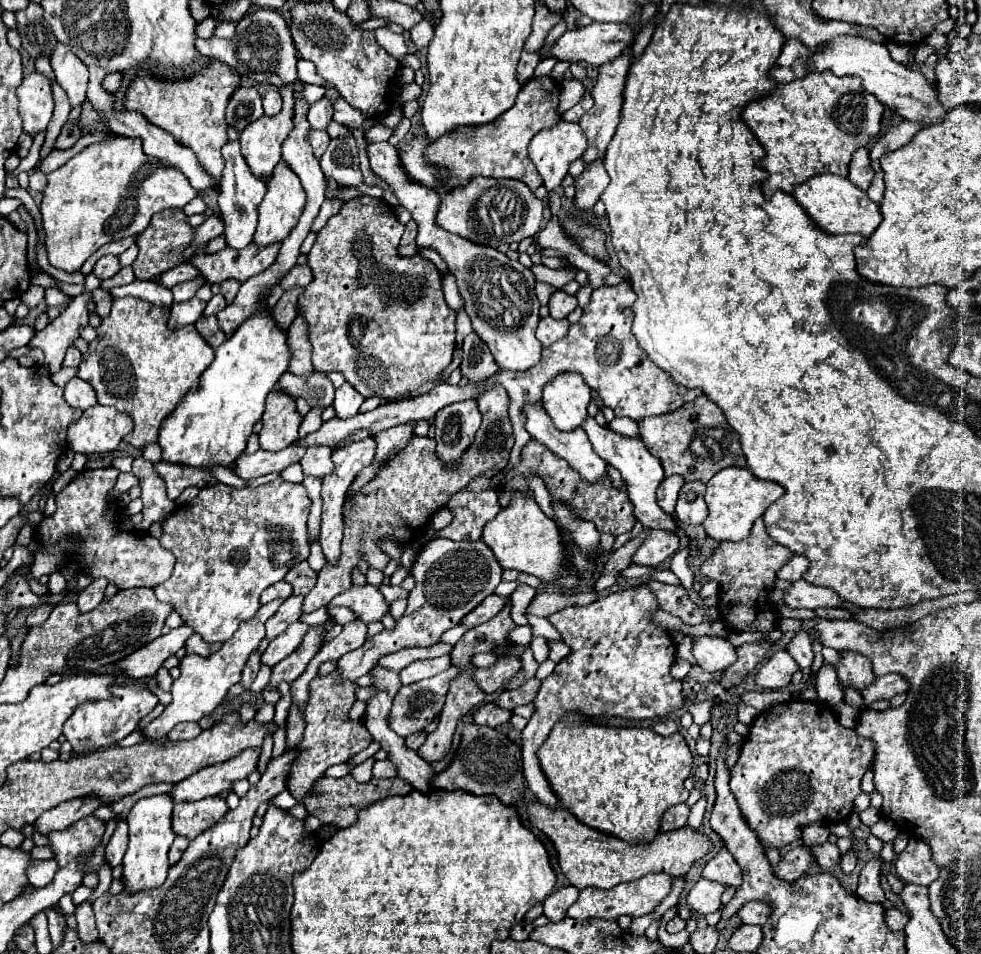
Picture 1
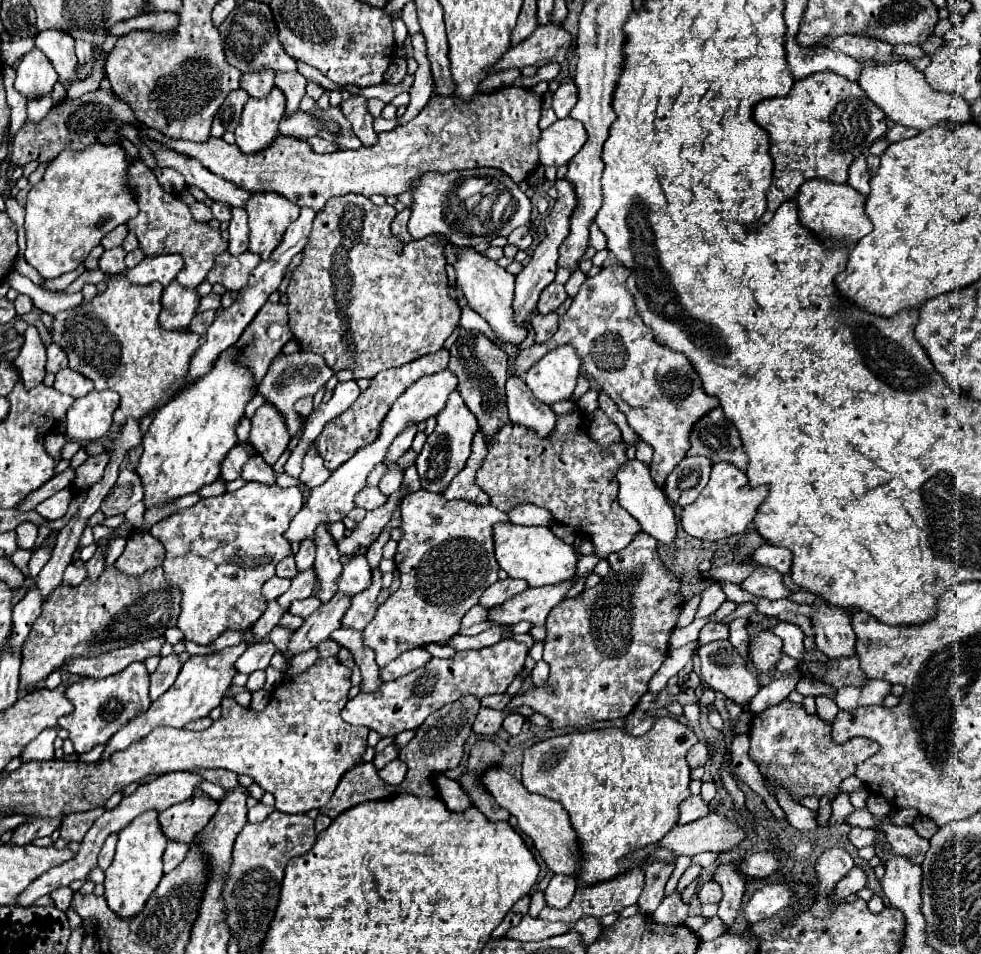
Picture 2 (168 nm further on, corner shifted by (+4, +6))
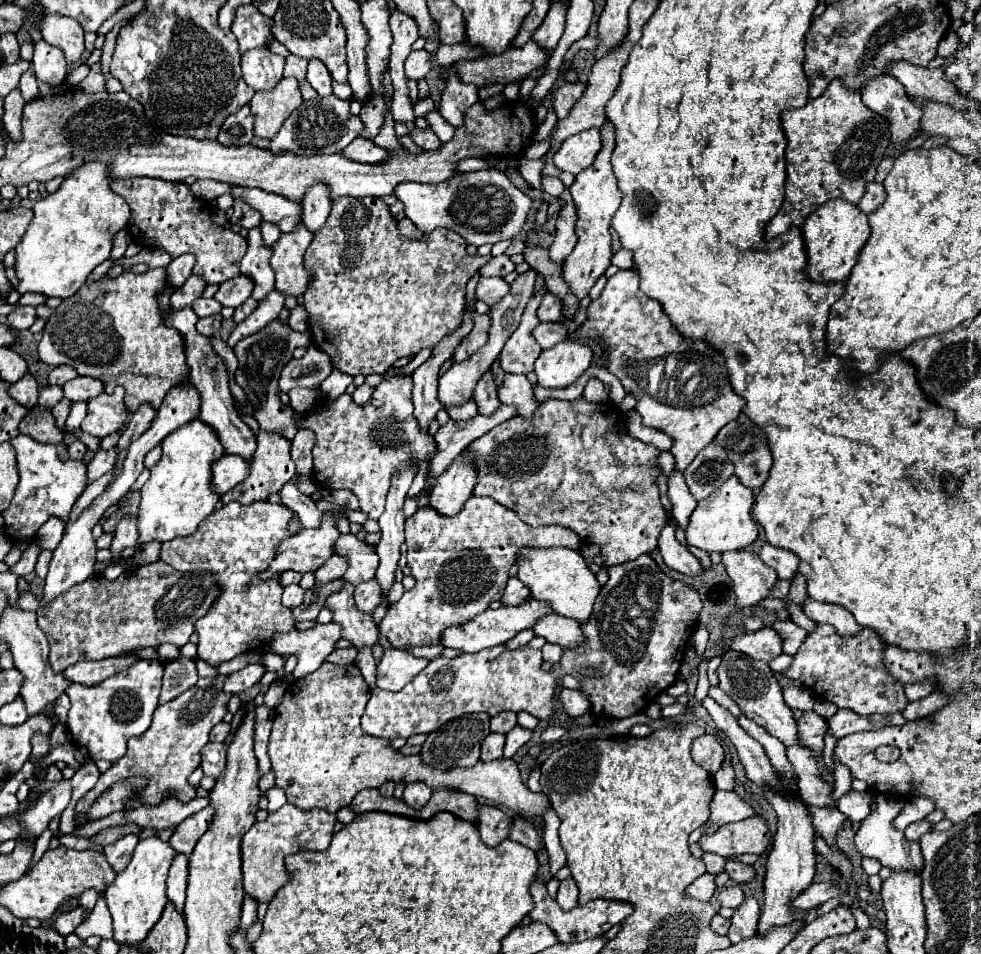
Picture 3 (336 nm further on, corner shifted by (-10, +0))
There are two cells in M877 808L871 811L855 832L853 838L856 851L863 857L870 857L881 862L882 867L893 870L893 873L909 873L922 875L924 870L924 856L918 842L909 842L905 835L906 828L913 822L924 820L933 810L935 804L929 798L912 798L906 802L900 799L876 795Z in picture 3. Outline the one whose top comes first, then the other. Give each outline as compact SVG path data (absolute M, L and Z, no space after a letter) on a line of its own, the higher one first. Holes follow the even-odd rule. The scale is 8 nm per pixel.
M876 795L876 797L877 808L860 822L860 828L855 832L853 840L856 851L863 857L878 860L882 867L893 870L893 873L922 875L924 856L922 856L918 842L909 842L902 832L892 827L892 821L897 818L905 802L885 795Z
M912 798L904 803L901 812L892 821L892 827L904 833L913 822L924 820L935 810L935 804L929 798Z

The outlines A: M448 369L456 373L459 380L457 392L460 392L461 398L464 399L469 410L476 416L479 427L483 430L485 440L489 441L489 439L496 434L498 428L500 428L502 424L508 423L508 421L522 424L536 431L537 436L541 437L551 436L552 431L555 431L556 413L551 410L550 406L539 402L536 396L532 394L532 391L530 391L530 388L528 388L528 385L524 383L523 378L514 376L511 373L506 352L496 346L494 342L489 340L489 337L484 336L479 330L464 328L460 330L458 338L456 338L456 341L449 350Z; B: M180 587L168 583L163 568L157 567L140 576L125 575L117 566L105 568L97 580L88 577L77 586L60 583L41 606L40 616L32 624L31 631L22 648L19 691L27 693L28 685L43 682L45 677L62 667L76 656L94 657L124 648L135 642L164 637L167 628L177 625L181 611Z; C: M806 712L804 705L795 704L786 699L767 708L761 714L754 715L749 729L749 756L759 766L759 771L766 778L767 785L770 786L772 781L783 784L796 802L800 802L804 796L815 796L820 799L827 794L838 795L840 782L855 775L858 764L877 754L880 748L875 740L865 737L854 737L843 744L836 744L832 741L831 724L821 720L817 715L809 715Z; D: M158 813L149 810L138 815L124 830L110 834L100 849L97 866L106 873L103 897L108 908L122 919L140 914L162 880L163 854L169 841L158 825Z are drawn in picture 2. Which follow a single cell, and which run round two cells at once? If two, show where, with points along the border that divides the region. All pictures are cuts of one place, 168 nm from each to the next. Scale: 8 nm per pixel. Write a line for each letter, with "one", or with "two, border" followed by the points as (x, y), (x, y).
A: two, border (511, 373), (504, 385), (505, 404), (509, 420)
B: one
C: one
D: two, border (117, 834), (115, 852), (105, 870)

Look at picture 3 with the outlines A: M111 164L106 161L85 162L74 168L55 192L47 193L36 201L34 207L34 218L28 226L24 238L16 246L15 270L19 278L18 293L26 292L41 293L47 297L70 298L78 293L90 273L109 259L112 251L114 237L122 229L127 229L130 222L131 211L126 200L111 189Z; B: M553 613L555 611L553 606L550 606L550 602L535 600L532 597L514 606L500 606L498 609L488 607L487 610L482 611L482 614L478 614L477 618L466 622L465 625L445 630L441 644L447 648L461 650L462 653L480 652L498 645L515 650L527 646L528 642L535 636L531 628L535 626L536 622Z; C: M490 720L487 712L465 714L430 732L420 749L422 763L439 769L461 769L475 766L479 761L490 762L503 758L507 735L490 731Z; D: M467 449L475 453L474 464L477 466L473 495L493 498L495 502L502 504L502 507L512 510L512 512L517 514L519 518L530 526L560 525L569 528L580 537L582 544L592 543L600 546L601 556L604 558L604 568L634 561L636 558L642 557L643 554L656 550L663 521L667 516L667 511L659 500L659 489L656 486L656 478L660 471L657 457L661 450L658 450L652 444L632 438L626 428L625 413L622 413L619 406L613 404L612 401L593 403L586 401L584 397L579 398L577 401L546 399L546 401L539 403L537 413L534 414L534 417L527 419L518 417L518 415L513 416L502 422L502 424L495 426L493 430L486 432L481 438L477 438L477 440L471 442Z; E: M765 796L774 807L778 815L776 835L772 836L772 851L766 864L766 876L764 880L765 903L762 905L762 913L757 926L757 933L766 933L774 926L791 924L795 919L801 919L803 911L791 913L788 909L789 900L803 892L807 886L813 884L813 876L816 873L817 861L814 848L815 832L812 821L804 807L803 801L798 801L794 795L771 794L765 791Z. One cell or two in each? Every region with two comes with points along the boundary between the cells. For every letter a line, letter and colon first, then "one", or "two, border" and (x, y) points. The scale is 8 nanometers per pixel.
A: one
B: two, border (530, 629), (519, 631), (502, 644)
C: two, border (490, 731), (480, 744), (480, 760)
D: one
E: one

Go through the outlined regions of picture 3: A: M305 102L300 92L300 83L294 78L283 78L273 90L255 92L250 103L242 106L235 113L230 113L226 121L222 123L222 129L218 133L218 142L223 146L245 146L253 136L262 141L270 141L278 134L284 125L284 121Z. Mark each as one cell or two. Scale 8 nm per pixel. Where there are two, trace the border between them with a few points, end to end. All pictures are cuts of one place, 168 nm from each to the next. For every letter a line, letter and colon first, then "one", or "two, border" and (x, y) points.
A: two, border (249, 104), (253, 117), (253, 135)

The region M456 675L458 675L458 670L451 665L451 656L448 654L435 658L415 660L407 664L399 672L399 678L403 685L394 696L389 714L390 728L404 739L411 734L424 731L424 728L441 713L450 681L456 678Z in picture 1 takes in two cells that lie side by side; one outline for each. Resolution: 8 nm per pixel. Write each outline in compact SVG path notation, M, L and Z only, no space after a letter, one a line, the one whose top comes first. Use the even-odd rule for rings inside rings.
M448 654L435 658L415 660L407 664L399 672L399 678L403 685L414 684L414 682L440 674L444 670L448 670L448 668L451 668L451 656Z
M451 665L451 668L444 670L440 674L435 674L430 678L414 682L414 684L402 685L400 691L394 696L390 710L390 728L404 739L411 734L424 731L424 728L441 713L449 690L450 681L456 678L456 675L458 675L458 670Z

